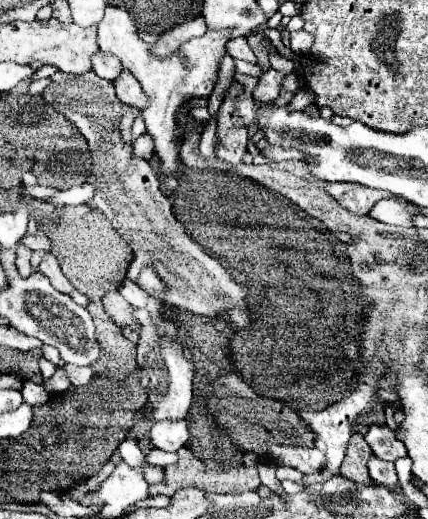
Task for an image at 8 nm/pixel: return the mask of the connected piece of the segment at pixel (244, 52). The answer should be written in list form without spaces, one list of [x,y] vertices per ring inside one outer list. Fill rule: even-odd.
[[[242,37],[230,41],[230,43],[226,45],[226,49],[228,49],[228,53],[230,53],[234,59],[244,59],[244,61],[248,61],[248,63],[256,63],[254,51],[252,51],[250,45],[246,43],[246,39],[242,39]]]

